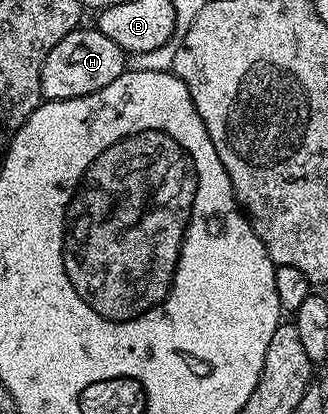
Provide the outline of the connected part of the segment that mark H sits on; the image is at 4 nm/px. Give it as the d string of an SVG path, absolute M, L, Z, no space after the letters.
M76 29L49 49L49 57L45 57L41 65L41 96L44 100L85 97L105 89L105 85L123 75L127 55L119 48L117 41L109 41L109 37L97 29L83 30Z

